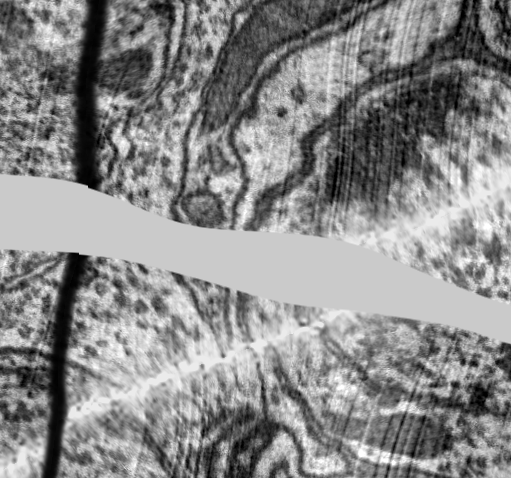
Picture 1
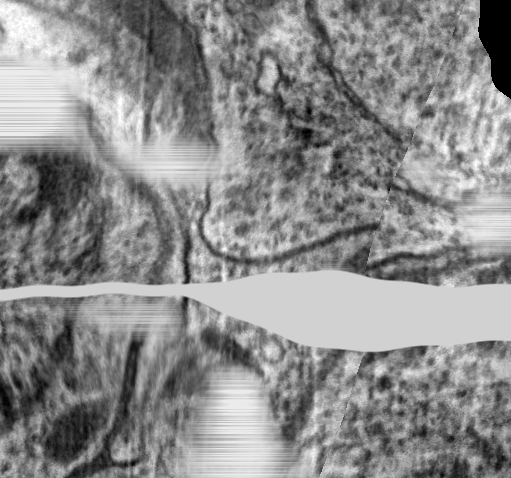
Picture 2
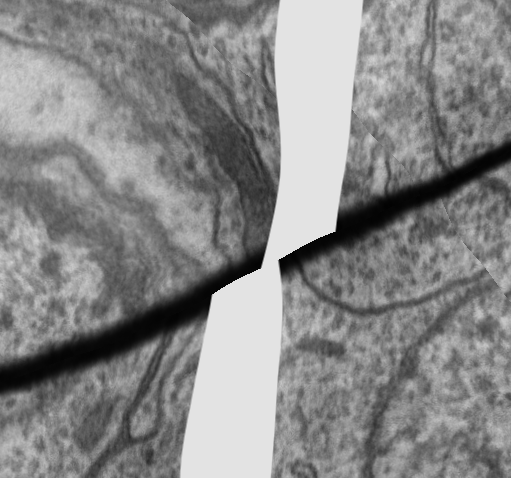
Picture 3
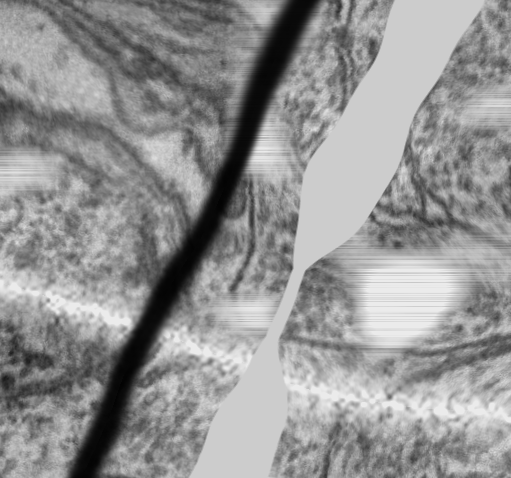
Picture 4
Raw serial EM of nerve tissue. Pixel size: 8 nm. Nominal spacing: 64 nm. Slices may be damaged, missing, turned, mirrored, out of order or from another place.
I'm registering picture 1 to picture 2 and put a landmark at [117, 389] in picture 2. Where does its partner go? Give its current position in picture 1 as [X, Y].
[327, 418]

